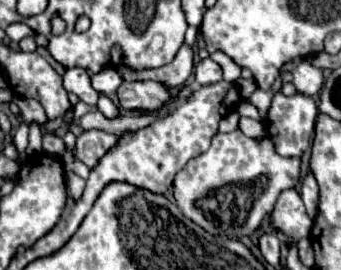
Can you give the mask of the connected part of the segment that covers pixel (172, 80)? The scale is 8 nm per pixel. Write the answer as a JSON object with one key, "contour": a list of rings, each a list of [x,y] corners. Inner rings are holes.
{"contour":[[[183,44],[177,52],[177,56],[173,58],[171,64],[161,66],[161,68],[149,68],[149,70],[131,70],[127,66],[121,64],[123,60],[123,50],[119,46],[111,48],[111,60],[117,66],[119,74],[123,76],[123,80],[155,80],[161,82],[167,88],[177,88],[183,86],[185,80],[191,76],[193,72],[193,48],[189,44]]]}

